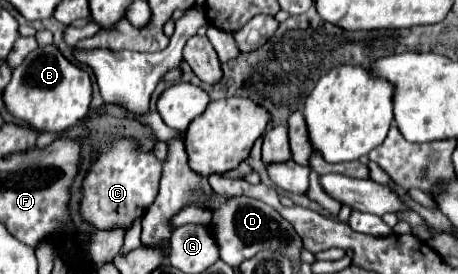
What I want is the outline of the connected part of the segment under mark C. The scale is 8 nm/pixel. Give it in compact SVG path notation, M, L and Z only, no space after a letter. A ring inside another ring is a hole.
M119 140L115 146L107 146L95 154L95 162L83 184L81 212L85 220L95 224L99 230L125 226L141 216L155 200L161 178L161 162L153 154L137 152L137 146L129 140Z

